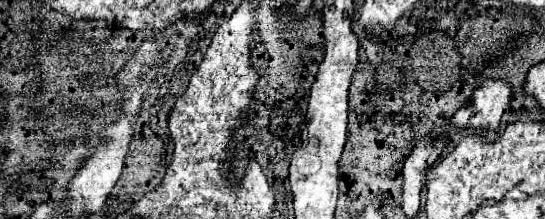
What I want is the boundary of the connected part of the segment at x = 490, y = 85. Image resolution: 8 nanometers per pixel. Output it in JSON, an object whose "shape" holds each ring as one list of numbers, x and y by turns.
{"shape":[[487,80,479,86,471,98,451,116,451,126,459,128,481,128,493,132,499,128,501,116,507,110,511,98,511,88,503,80]]}

